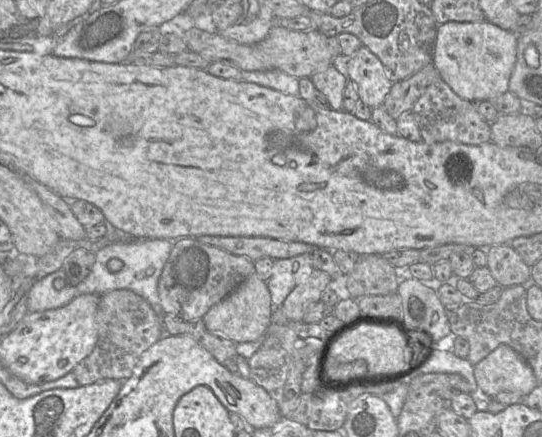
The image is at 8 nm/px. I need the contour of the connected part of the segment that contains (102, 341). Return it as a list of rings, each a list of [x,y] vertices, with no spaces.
[[[128,289],[114,290],[100,296],[96,313],[98,340],[89,356],[72,370],[80,385],[104,379],[125,381],[133,372],[142,354],[164,334],[163,317],[158,316],[149,302]]]

